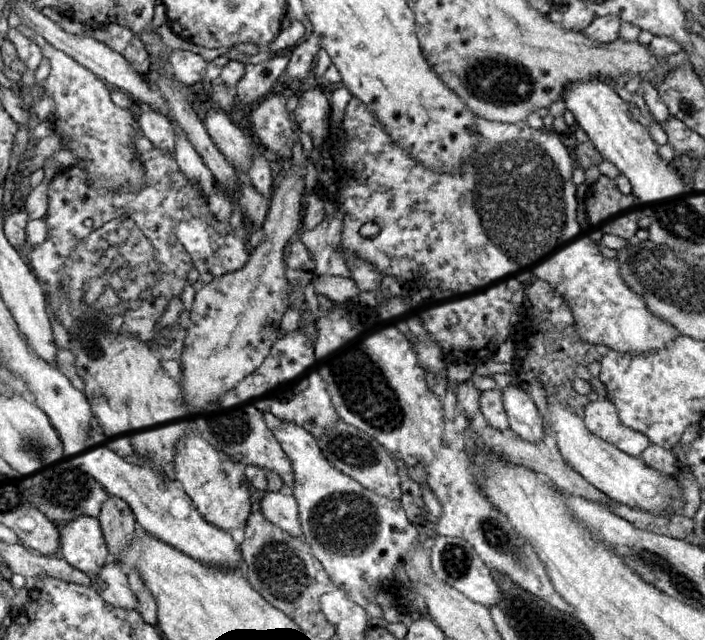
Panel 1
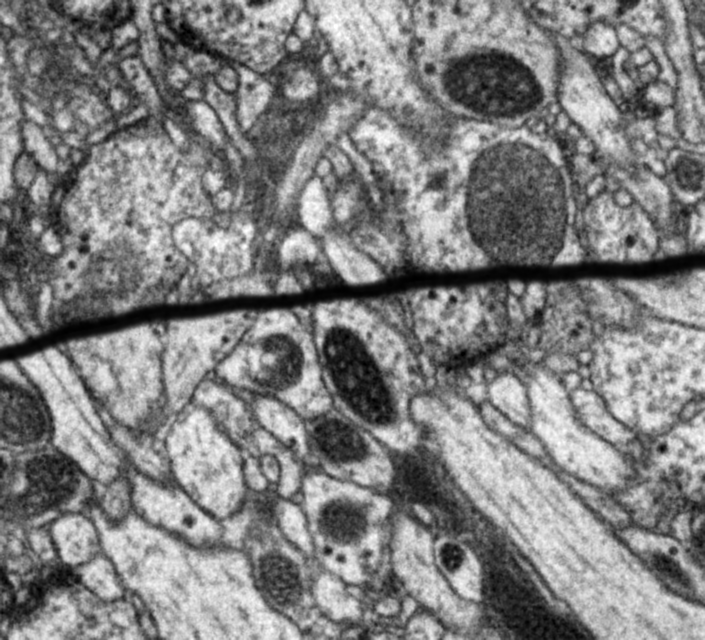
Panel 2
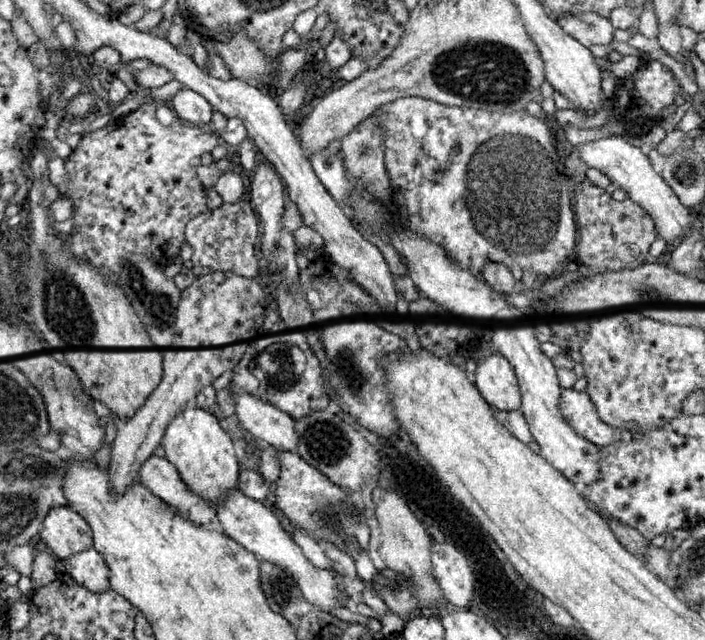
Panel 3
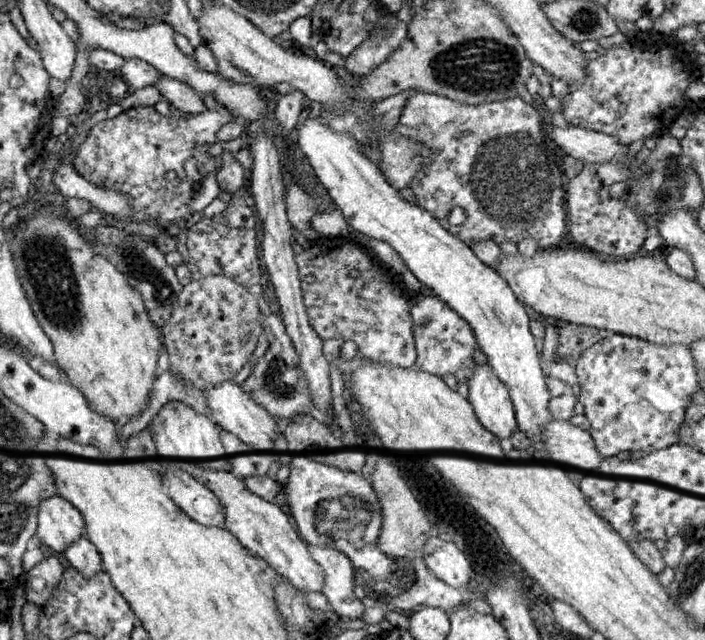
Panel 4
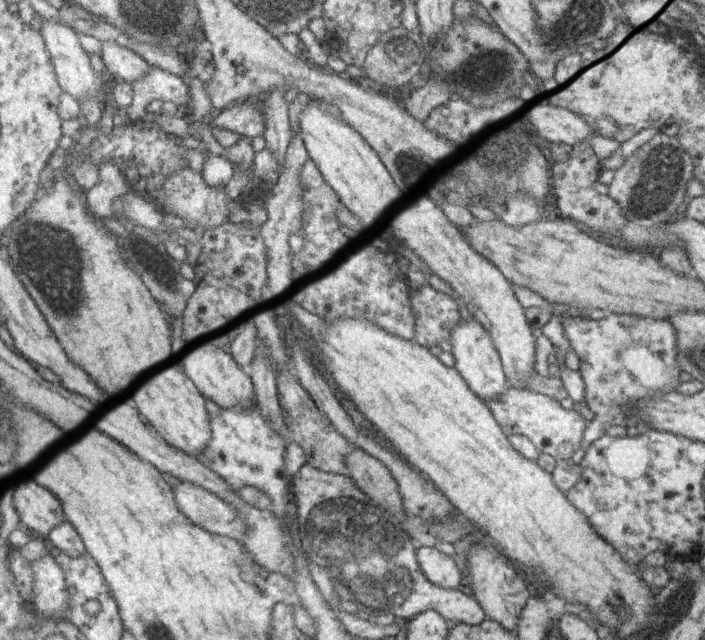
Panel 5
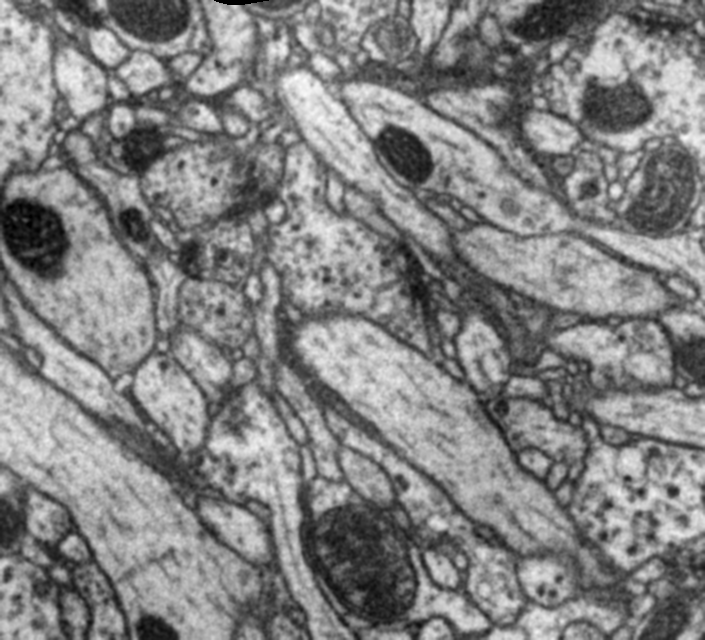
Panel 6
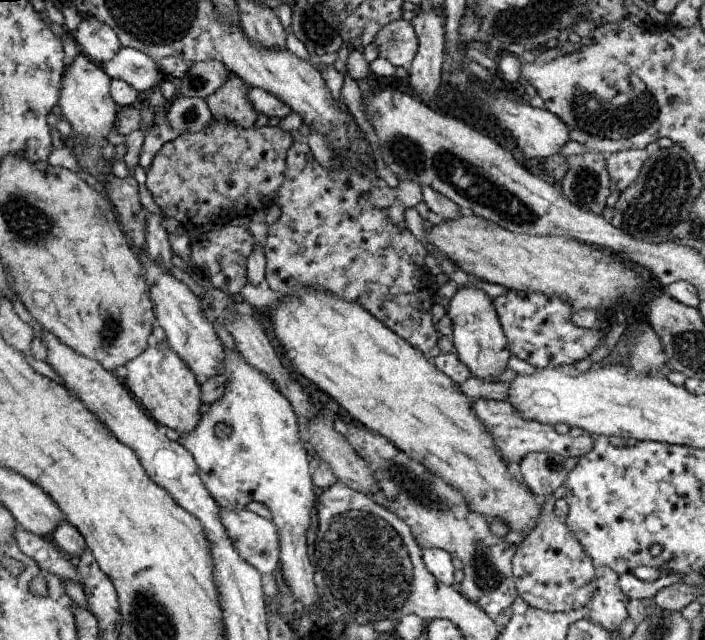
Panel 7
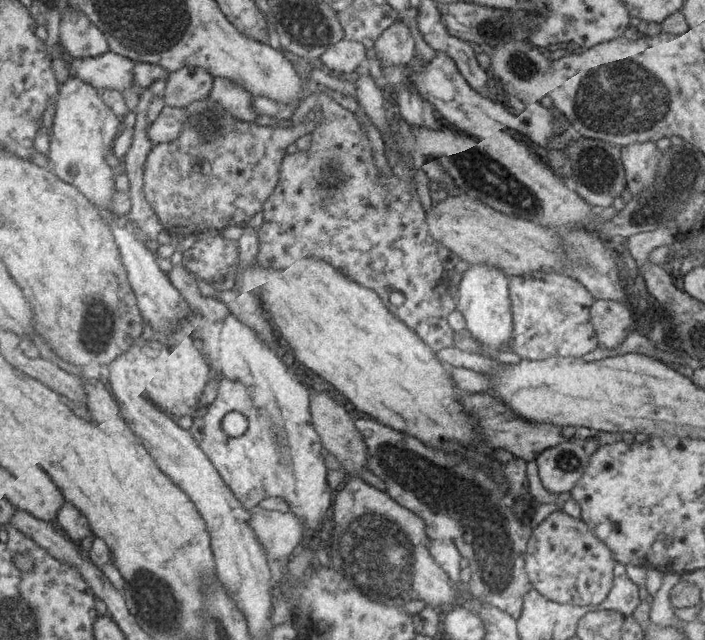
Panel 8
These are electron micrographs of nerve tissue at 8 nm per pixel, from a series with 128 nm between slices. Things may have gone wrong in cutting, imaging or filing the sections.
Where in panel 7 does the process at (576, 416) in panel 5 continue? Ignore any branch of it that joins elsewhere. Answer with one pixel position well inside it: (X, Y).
(516, 437)

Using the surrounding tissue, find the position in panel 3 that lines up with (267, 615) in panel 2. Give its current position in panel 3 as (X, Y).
(268, 616)

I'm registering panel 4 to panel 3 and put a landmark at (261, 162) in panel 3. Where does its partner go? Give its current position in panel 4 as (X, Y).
(259, 157)

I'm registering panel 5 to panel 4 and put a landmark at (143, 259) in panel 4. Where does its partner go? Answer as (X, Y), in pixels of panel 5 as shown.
(153, 265)

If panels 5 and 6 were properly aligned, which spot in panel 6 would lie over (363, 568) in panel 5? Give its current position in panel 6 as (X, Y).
(367, 574)

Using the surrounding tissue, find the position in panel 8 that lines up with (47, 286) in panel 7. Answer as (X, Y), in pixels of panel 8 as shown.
(36, 293)

